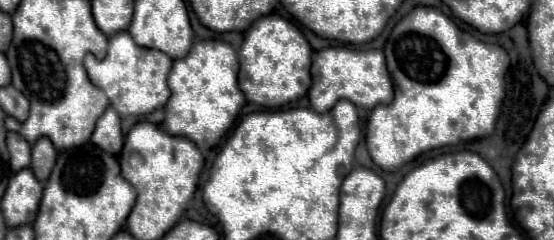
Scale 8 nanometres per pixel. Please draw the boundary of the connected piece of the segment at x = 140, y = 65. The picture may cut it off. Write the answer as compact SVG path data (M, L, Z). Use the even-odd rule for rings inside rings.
M120 31L120 35L110 37L108 53L104 59L98 61L92 55L88 55L84 65L86 65L86 71L92 79L92 83L96 83L108 95L110 105L122 117L128 117L128 115L146 115L146 113L152 113L154 109L160 109L166 105L168 95L170 95L166 77L168 77L168 71L170 71L173 61L162 51L136 45L128 31Z

